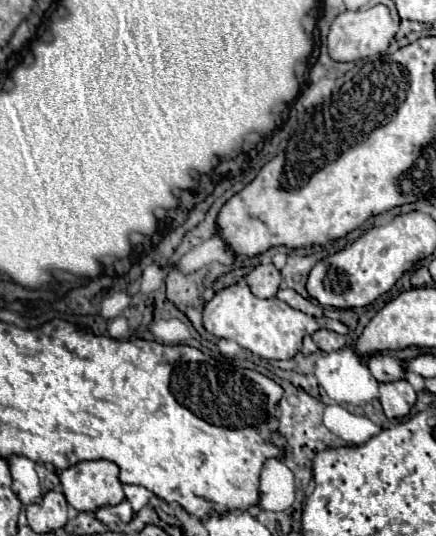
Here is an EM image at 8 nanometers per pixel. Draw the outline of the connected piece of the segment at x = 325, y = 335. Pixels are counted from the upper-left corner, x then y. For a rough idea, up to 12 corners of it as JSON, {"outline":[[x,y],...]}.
{"outline":[[319,329],[311,337],[319,349],[337,351],[345,345],[345,337]]}

